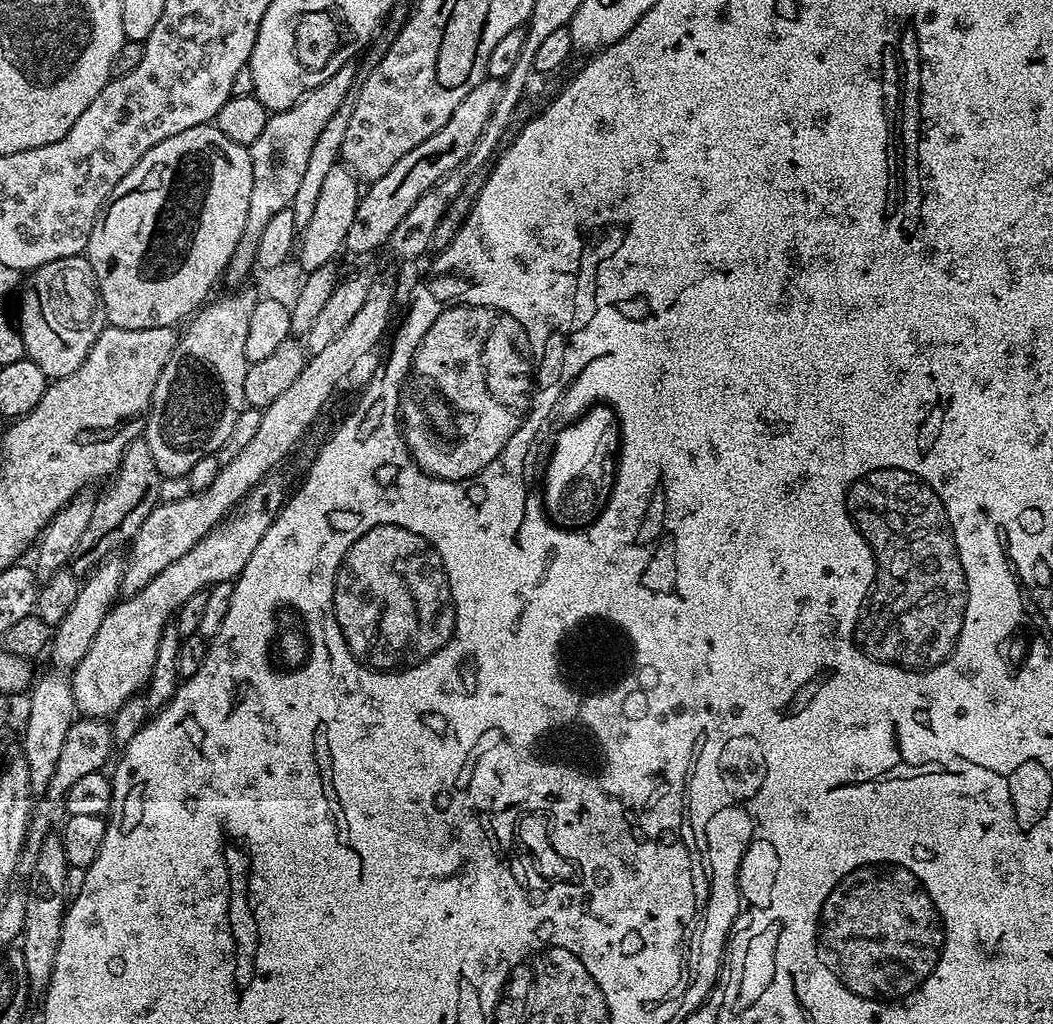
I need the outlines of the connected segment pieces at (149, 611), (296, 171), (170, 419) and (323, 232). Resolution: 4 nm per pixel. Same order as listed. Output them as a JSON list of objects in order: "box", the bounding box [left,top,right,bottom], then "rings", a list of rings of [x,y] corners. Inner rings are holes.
[{"box":[70,478,286,718],"rings":[[[276,478],[254,486],[248,497],[240,501],[238,511],[217,524],[202,542],[194,546],[194,550],[186,550],[178,562],[170,562],[170,566],[166,566],[158,578],[146,582],[138,594],[125,596],[108,609],[106,618],[102,618],[102,626],[98,626],[98,634],[94,634],[90,642],[86,658],[78,662],[70,676],[77,713],[88,718],[112,718],[127,699],[147,689],[158,658],[162,630],[180,611],[182,602],[190,598],[190,594],[205,591],[213,584],[235,581],[246,562],[250,562],[250,554],[258,550],[258,542],[262,542],[285,499],[286,491]]]},{"box":[226,62,357,286],"rings":[[[352,62],[344,64],[342,70],[330,74],[330,78],[322,82],[322,86],[314,86],[314,90],[301,96],[294,106],[271,113],[262,134],[258,134],[258,138],[254,138],[248,148],[254,170],[254,186],[250,186],[250,210],[246,210],[246,230],[242,230],[242,238],[228,263],[226,280],[232,283],[229,285],[236,286],[247,281],[244,279],[247,278],[248,271],[256,268],[258,238],[262,238],[262,230],[266,230],[278,210],[286,210],[292,206],[294,194],[302,183],[302,174],[306,174],[314,142],[318,142],[318,134],[322,134],[326,122],[330,122],[338,106],[342,106],[346,94],[353,91],[357,83],[356,66]]]},{"box":[142,286,258,477],"rings":[[[240,286],[235,290],[228,290],[232,292],[226,293],[225,296],[218,297],[217,300],[215,300],[215,298],[209,299],[207,303],[191,317],[190,323],[187,325],[187,327],[189,326],[188,333],[186,333],[185,336],[181,335],[179,339],[177,339],[174,350],[170,354],[170,358],[166,362],[166,366],[162,370],[158,382],[154,386],[152,406],[148,410],[142,439],[150,446],[150,454],[154,454],[154,462],[158,462],[158,470],[160,471],[161,477],[187,477],[188,471],[194,466],[194,462],[199,462],[201,458],[206,458],[207,456],[217,455],[222,446],[222,442],[226,442],[226,438],[230,438],[230,430],[234,430],[234,422],[238,422],[238,414],[246,407],[244,403],[244,391],[242,390],[242,386],[246,382],[246,370],[249,366],[248,359],[244,353],[246,350],[246,330],[250,326],[250,314],[254,314],[254,306],[258,299],[258,293],[252,288],[244,287],[248,286]]]},{"box":[298,162,361,273],"rings":[[[338,162],[328,171],[322,191],[318,194],[314,215],[298,236],[298,260],[300,256],[300,264],[305,273],[333,263],[335,256],[345,251],[346,234],[350,234],[350,225],[354,223],[354,210],[358,210],[361,195],[361,181],[347,164]]]}]

